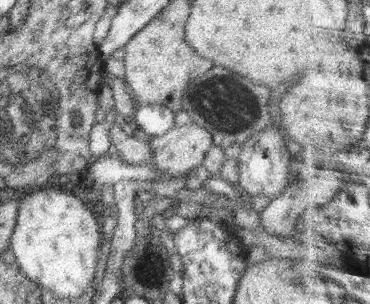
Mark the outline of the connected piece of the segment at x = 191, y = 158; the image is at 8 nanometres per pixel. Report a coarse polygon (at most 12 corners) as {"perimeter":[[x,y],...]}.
{"perimeter":[[197,122],[152,137],[151,163],[177,178],[201,166],[212,135]]}

